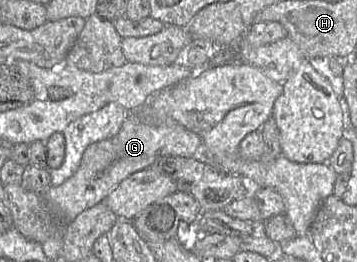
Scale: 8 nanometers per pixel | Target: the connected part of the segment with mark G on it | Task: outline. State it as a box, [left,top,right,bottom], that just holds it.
[42,110,201,225]

